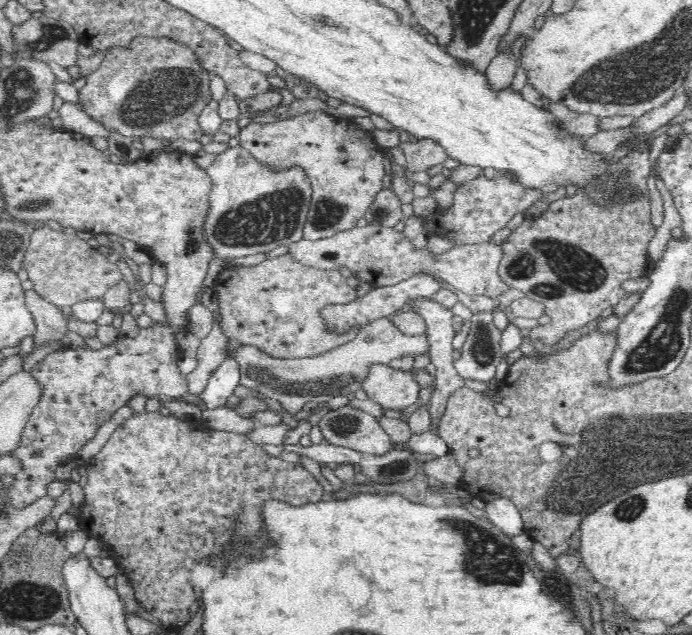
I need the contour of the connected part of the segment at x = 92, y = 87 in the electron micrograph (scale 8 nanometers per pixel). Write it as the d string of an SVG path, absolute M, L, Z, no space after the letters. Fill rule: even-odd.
M140 35L134 36L128 44L107 46L102 51L102 58L94 70L86 72L74 85L75 104L79 112L90 116L98 126L138 140L145 136L164 136L172 141L178 138L200 140L204 132L198 122L198 113L211 96L209 82L208 70L201 65L199 50L166 35Z

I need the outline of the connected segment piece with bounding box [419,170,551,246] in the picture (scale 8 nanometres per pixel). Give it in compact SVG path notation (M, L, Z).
M495 170L492 176L484 172L462 180L449 196L448 204L436 204L428 214L420 216L420 226L430 234L446 236L448 244L454 246L478 245L490 242L492 236L518 213L526 211L537 200L546 195L549 186L531 186L521 182L513 170Z

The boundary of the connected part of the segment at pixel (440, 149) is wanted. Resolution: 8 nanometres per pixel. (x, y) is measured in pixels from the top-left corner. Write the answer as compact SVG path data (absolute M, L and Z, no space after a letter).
M424 135L424 138L415 138L403 144L402 149L406 157L406 168L411 171L427 171L440 162L444 162L448 153L437 138Z

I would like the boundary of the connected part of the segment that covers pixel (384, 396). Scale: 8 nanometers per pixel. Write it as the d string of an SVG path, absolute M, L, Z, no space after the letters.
M387 364L369 366L368 374L361 383L368 398L384 411L397 412L408 408L420 394L420 385L414 375Z

